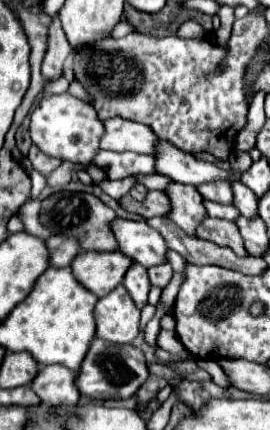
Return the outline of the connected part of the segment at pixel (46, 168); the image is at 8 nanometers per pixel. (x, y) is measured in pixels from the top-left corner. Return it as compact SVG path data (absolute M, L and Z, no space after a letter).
M32 146L32 148L30 148L28 158L30 158L30 162L32 162L34 170L38 170L42 176L50 176L50 172L62 164L58 158L48 158L46 154L42 154L36 146Z

